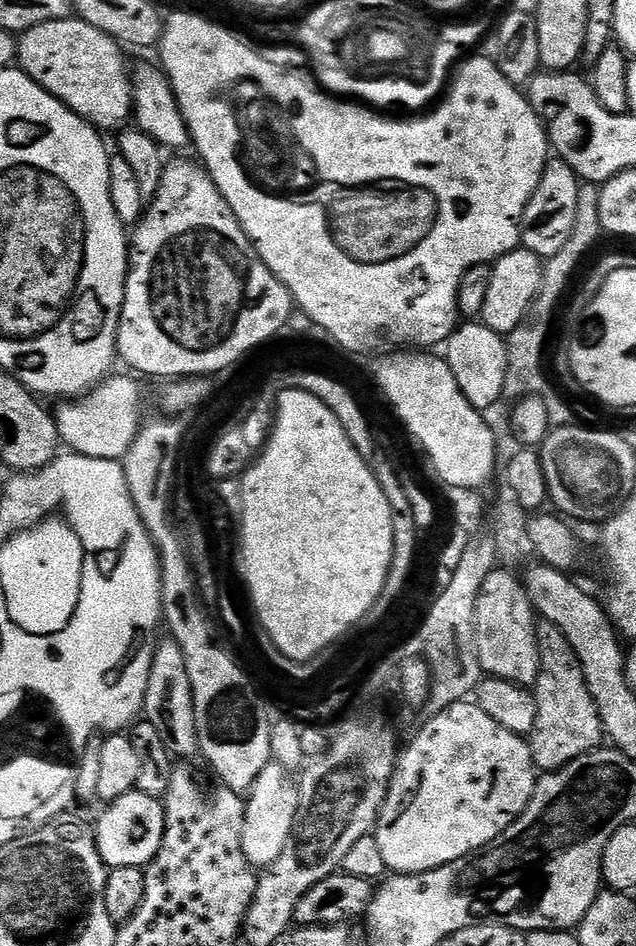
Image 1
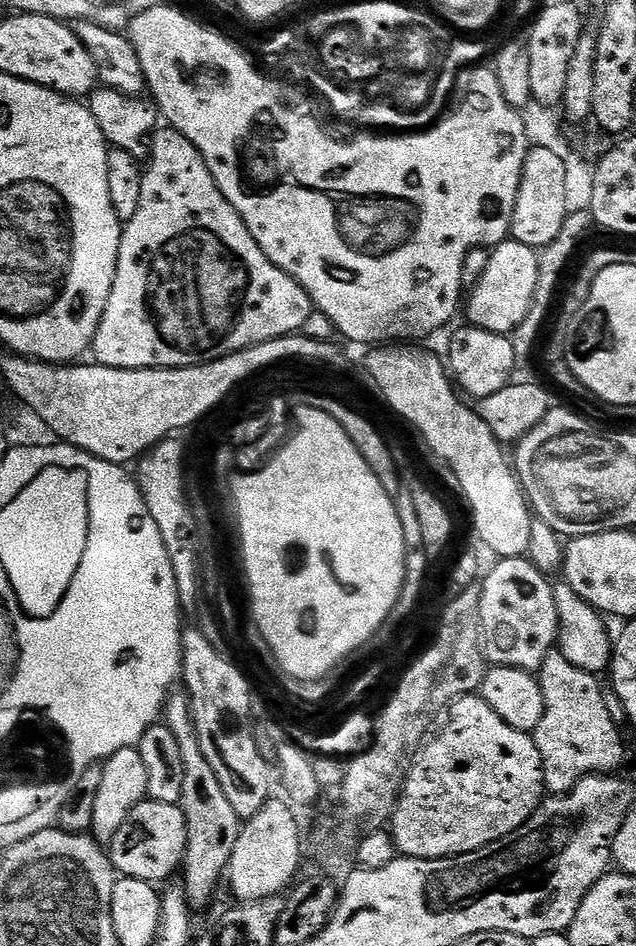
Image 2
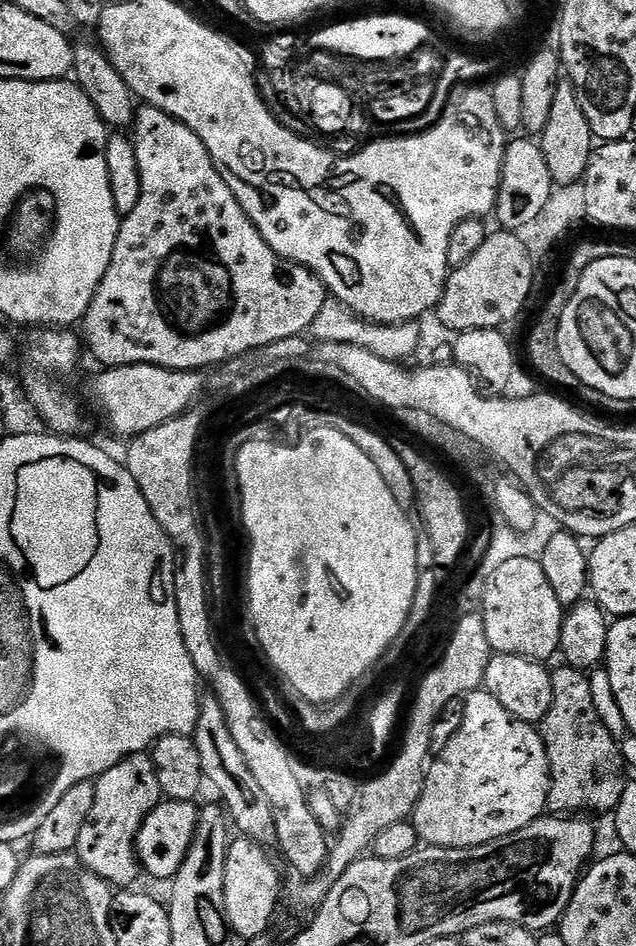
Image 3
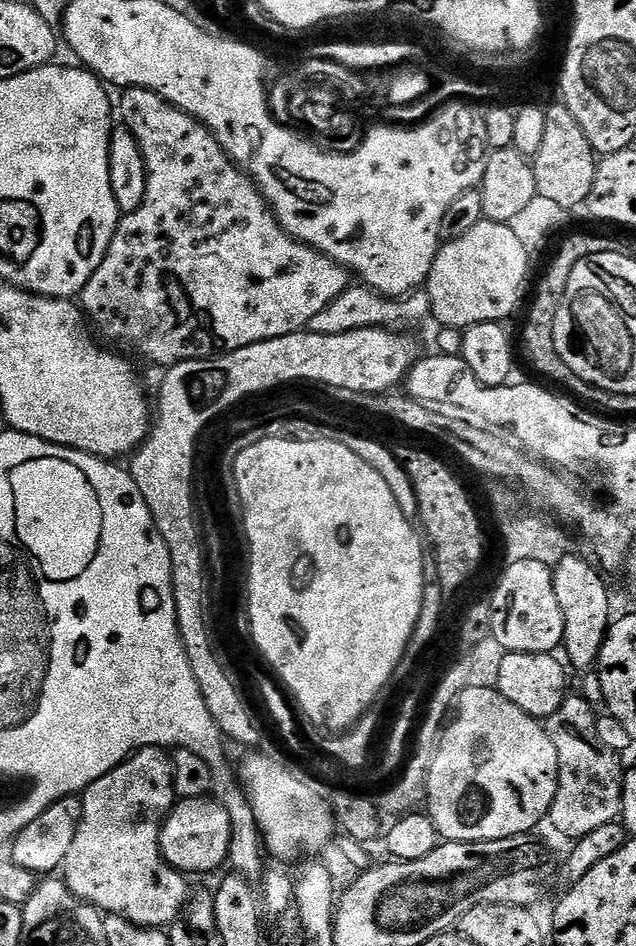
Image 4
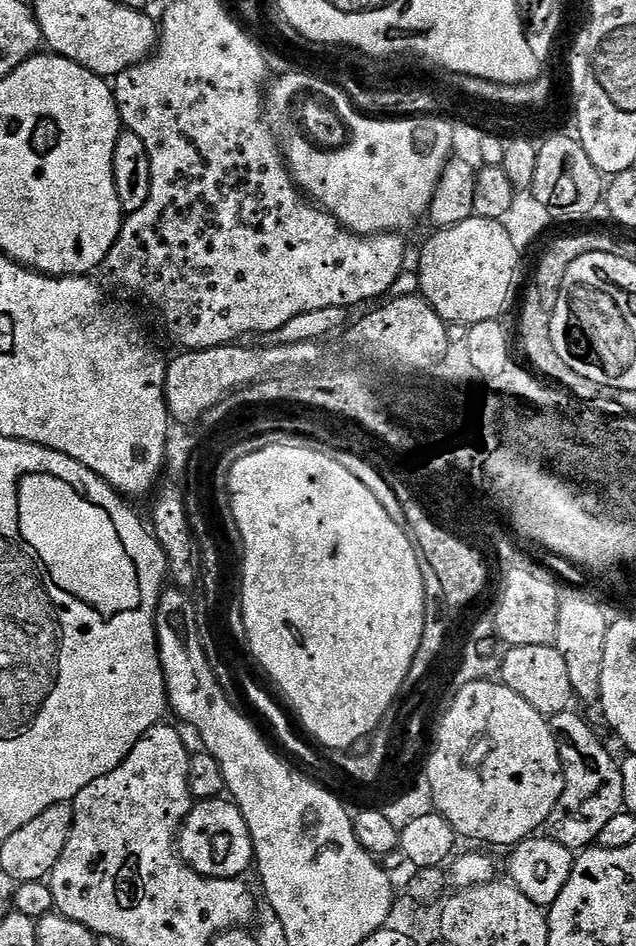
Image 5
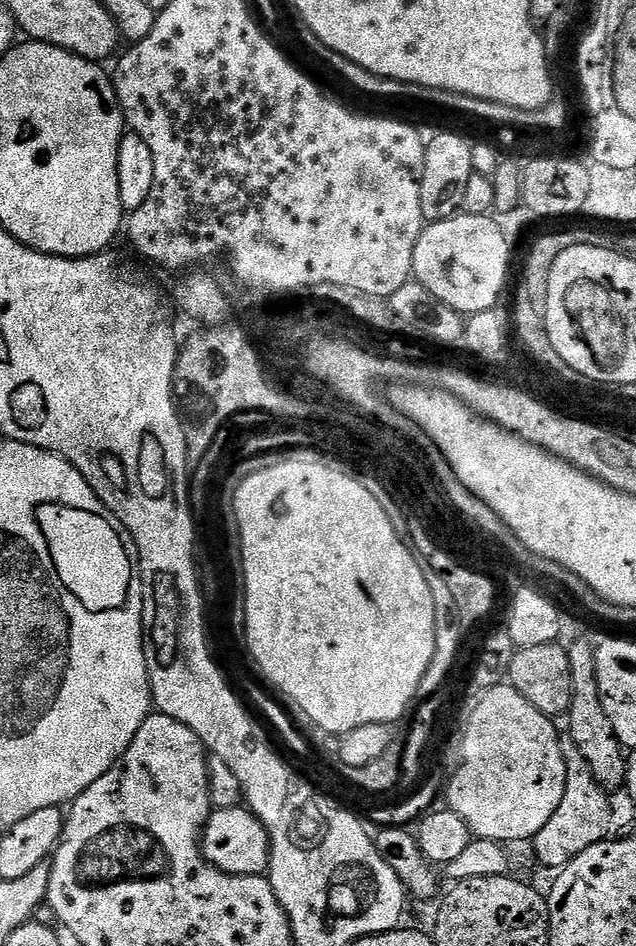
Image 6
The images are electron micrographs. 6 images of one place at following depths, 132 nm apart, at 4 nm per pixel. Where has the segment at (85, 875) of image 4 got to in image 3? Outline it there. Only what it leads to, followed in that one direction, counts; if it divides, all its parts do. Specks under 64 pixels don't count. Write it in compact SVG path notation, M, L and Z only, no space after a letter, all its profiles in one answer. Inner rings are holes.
M134 752L101 776L97 776L94 783L94 810L90 810L90 818L86 818L82 834L78 834L74 851L88 869L98 874L98 878L105 880L110 886L131 885L128 883L138 873L136 836L140 832L140 823L162 800L154 762L151 755Z

